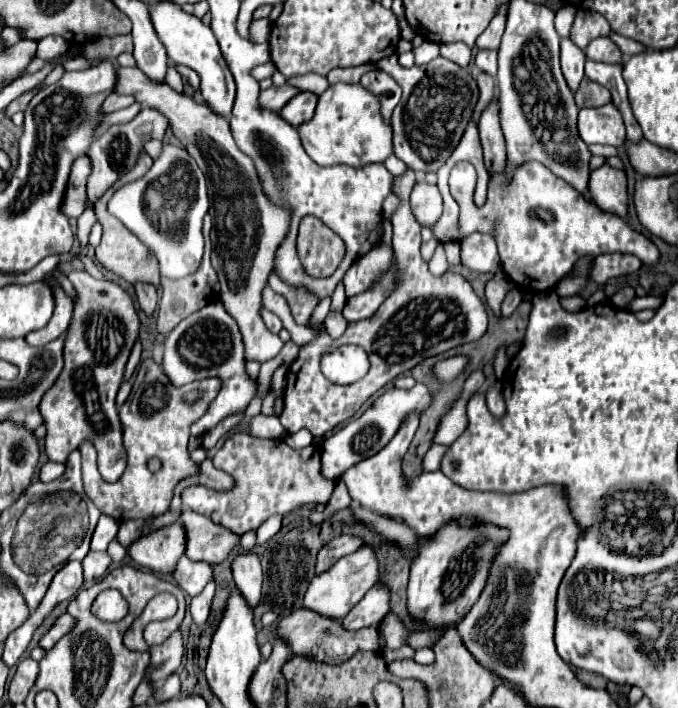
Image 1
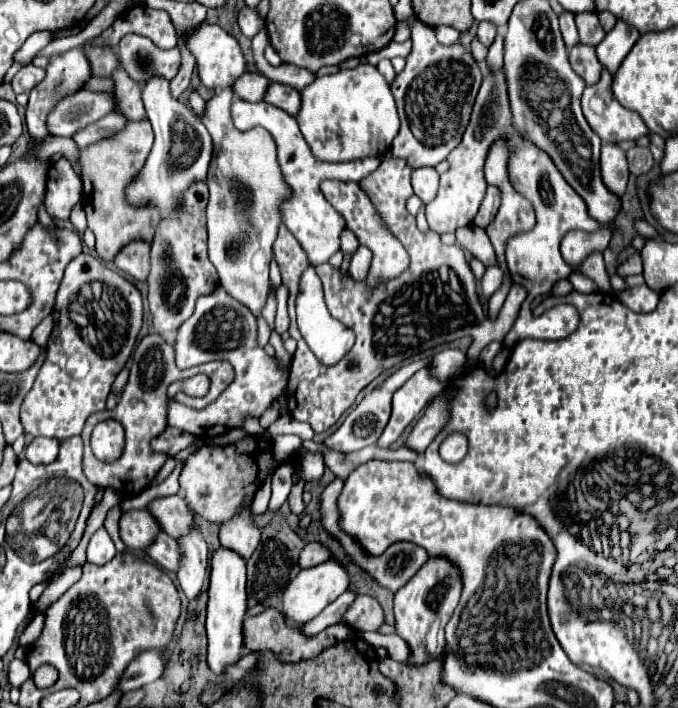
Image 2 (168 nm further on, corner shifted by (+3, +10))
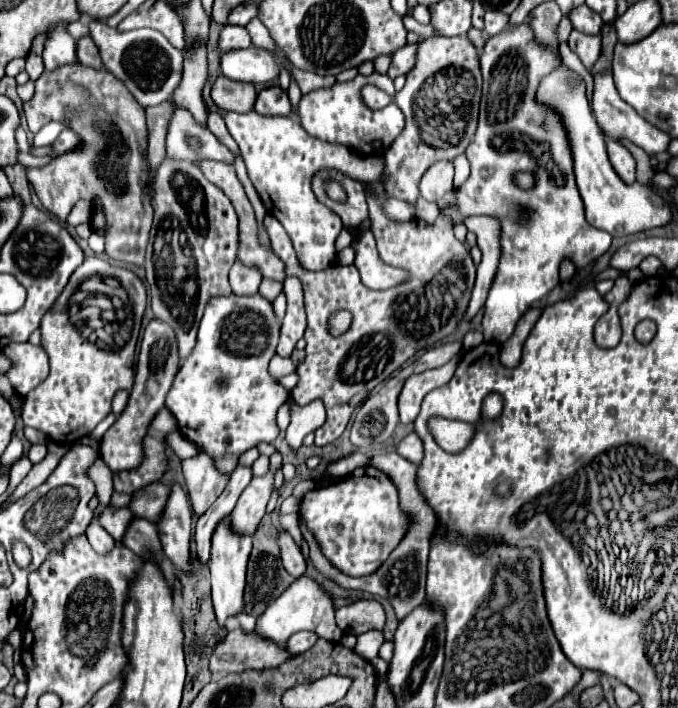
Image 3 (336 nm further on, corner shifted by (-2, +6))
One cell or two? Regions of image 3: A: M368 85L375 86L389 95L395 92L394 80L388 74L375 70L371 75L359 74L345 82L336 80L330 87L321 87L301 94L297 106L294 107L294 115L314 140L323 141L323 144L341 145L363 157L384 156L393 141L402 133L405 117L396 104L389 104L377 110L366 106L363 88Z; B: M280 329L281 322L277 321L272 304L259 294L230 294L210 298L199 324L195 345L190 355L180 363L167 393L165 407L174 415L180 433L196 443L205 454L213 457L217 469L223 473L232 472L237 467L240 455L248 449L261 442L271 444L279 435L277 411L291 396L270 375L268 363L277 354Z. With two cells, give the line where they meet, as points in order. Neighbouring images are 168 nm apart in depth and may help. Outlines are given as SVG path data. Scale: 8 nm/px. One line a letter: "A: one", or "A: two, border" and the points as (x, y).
A: one
B: one

